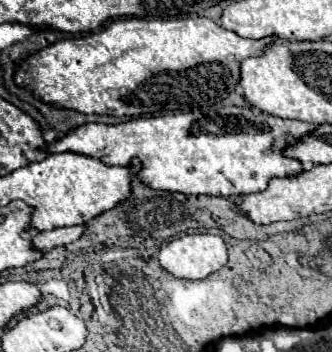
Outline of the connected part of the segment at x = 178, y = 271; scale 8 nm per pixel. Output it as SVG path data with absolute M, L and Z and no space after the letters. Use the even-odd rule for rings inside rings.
M190 233L166 243L158 253L158 261L174 277L206 279L226 265L228 251L220 235Z

